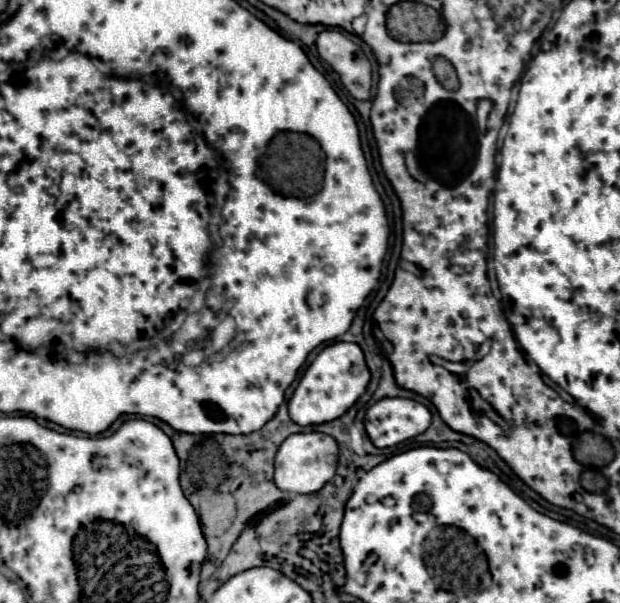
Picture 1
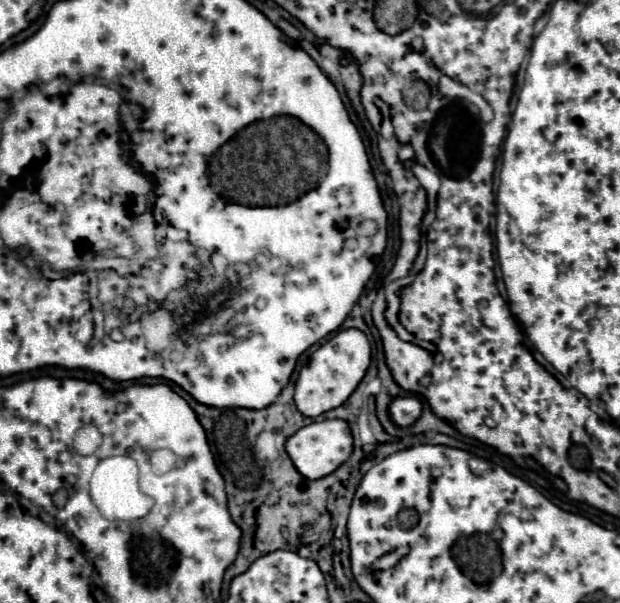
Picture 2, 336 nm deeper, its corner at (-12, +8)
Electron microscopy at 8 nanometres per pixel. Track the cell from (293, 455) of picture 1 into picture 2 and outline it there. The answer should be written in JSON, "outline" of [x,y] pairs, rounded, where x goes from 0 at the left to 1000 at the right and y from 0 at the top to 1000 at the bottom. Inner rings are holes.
{"outline":[[[523,695],[513,701],[500,701],[481,711],[471,725],[461,728],[461,748],[481,778],[484,788],[494,794],[519,794],[542,781],[568,751],[568,718],[558,698],[552,695]]]}

